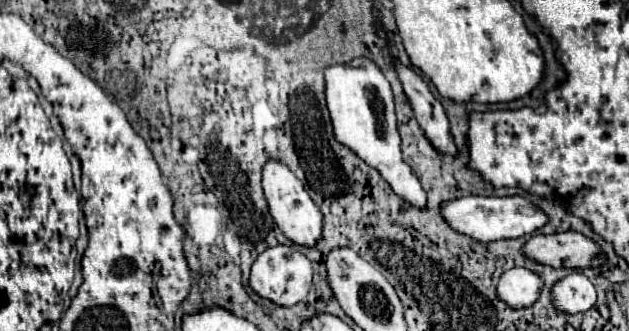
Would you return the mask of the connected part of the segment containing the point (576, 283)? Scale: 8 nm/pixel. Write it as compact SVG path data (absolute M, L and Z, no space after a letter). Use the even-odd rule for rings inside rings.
M572 273L550 289L552 305L568 315L578 315L596 305L597 293L594 285L586 281L582 273Z

